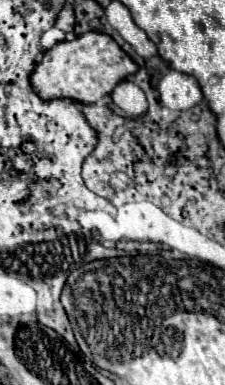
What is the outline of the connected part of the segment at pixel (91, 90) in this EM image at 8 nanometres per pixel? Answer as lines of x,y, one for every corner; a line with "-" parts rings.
90,31
86,35
76,37
74,41
62,41
52,49
44,51
42,61
30,75
30,83
34,93
42,101
72,99
76,103
88,105
106,97
120,81
136,73
136,69
138,65
118,47
114,39
110,39
110,35

